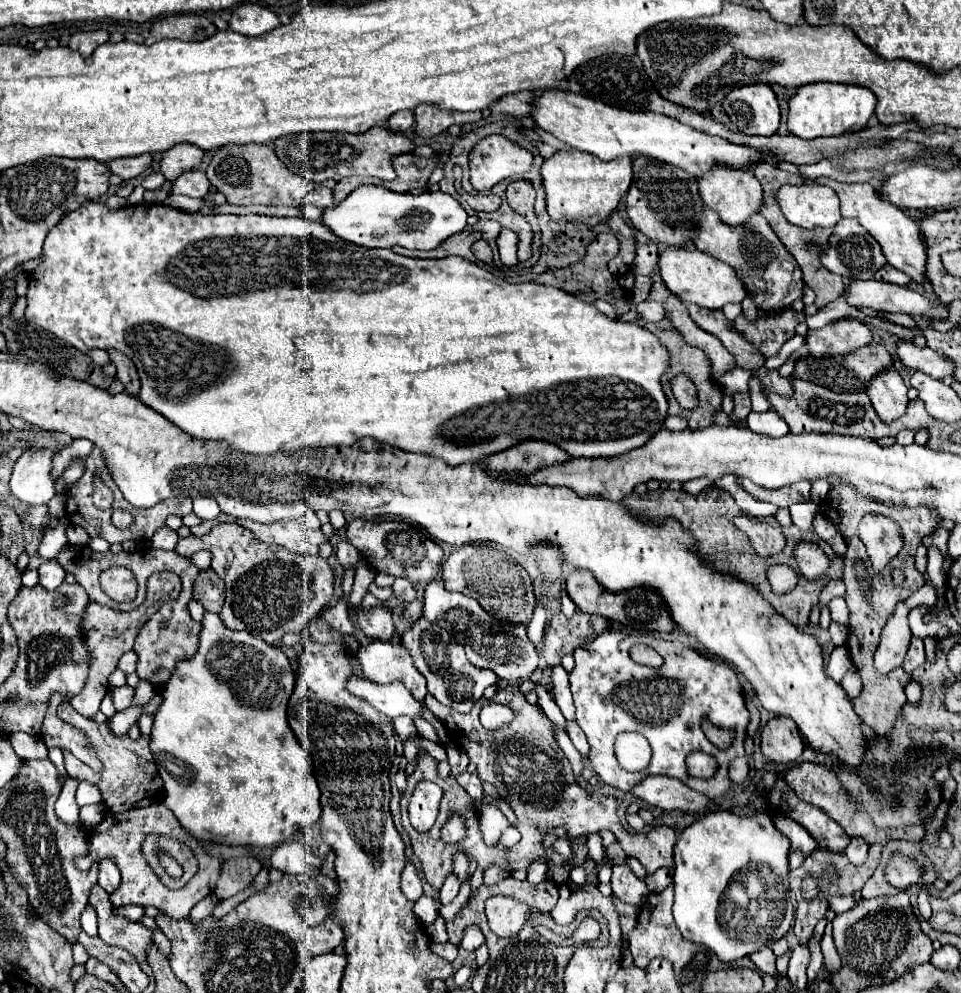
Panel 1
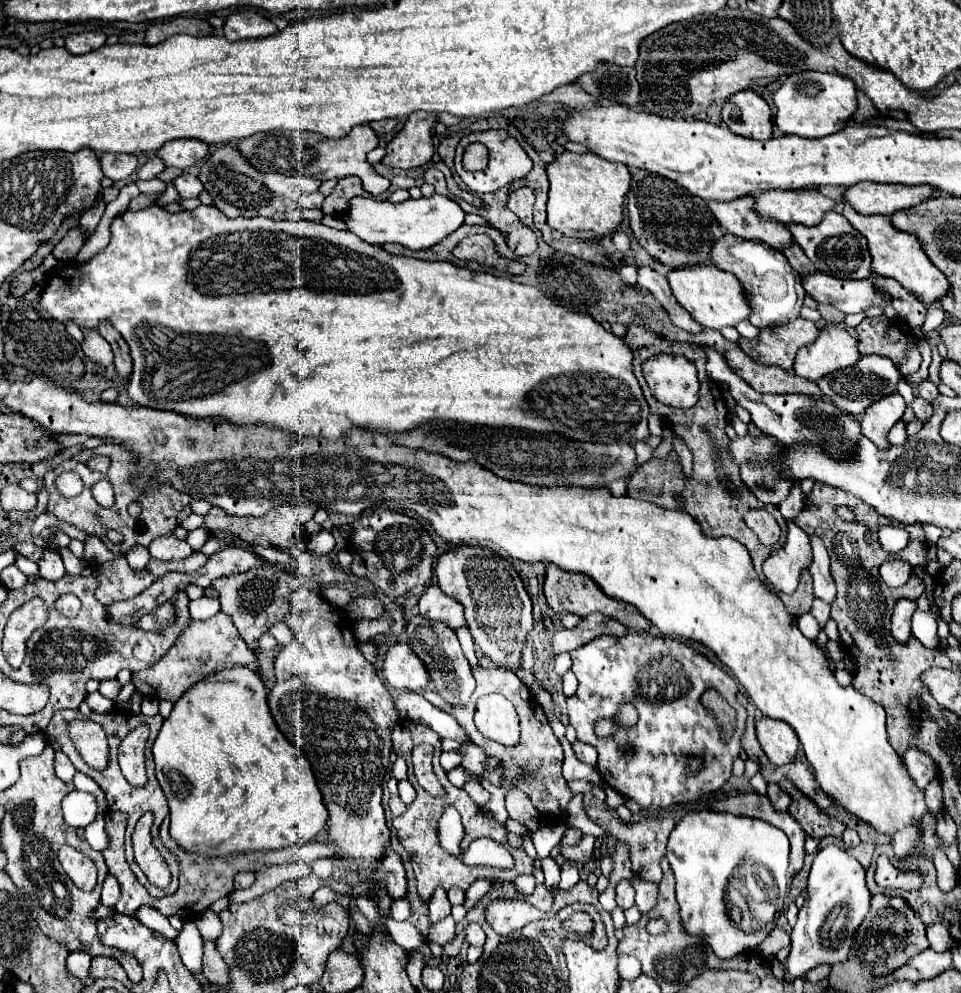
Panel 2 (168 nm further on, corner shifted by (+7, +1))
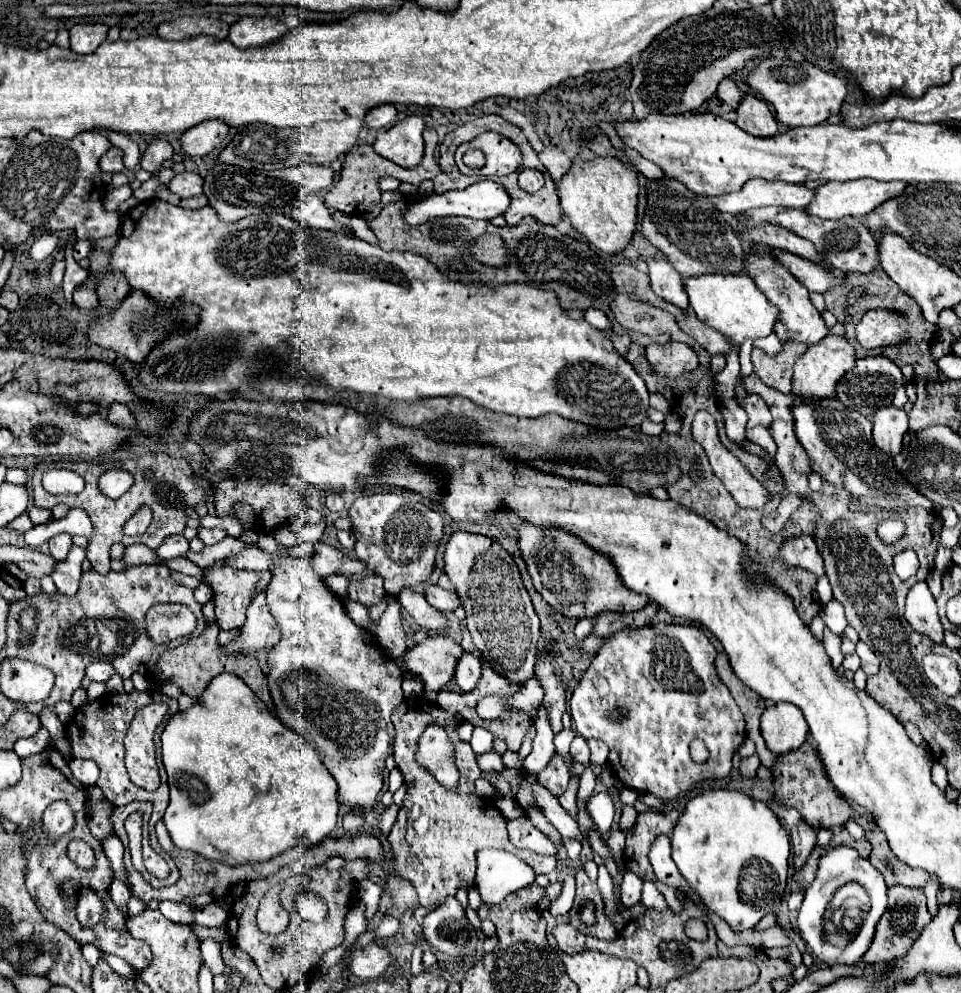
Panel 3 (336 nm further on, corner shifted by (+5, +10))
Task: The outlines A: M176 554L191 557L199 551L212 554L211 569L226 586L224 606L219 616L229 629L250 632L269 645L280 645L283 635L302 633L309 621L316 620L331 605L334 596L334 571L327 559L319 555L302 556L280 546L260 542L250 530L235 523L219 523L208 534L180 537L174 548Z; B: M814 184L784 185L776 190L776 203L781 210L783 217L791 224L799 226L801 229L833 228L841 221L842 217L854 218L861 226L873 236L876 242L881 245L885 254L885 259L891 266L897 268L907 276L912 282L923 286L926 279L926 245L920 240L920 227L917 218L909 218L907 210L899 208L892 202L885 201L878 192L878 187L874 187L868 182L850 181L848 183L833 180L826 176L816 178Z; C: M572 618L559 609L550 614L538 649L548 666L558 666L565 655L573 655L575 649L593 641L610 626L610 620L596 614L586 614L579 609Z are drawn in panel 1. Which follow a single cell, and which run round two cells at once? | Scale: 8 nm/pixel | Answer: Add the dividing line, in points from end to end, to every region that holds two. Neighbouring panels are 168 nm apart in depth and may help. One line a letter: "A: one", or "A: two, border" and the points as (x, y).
A: one
B: two, border (814, 183), (827, 185), (834, 192), (838, 198), (840, 214), (842, 216)
C: one

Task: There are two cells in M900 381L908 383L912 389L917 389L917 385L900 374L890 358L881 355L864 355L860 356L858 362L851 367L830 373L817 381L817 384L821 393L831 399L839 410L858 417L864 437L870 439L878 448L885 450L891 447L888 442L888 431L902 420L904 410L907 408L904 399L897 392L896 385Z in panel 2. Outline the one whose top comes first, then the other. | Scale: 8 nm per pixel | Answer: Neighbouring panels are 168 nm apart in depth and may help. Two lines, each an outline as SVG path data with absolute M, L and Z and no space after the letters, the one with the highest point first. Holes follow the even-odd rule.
M864 355L860 356L858 362L851 367L830 373L817 381L817 384L821 393L831 399L833 405L837 406L839 410L850 416L860 417L875 401L896 393L896 385L900 381L908 383L912 389L917 389L917 385L906 380L905 376L900 374L899 369L890 358L881 355Z
M898 392L882 397L870 405L858 419L862 435L880 449L890 448L888 431L902 420L907 405Z

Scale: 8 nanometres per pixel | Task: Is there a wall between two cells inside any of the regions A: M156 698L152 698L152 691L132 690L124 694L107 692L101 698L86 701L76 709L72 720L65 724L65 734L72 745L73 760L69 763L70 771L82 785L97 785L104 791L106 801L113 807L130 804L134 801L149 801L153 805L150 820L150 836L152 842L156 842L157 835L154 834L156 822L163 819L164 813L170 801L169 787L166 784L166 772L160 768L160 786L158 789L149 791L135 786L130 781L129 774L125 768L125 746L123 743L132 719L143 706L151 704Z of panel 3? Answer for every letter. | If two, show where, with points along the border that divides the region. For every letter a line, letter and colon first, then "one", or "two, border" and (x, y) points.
A: two, border (74, 758), (90, 759), (97, 765), (98, 778), (95, 782), (96, 784)

